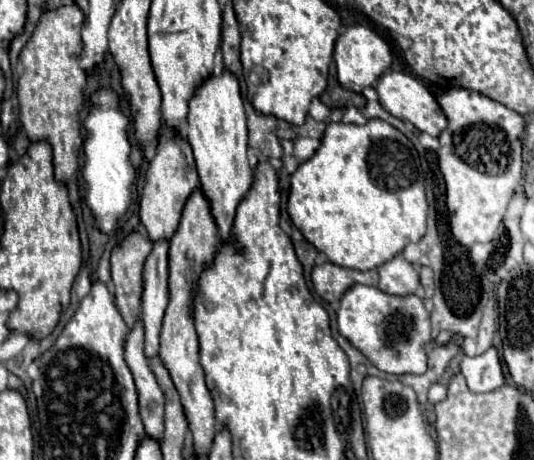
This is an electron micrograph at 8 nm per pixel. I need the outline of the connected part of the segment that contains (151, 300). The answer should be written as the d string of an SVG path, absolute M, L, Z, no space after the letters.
M159 240L153 244L153 252L149 254L143 270L143 304L141 304L141 320L145 324L145 354L147 358L155 358L159 354L159 334L161 322L165 316L165 308L169 302L167 288L167 240Z

